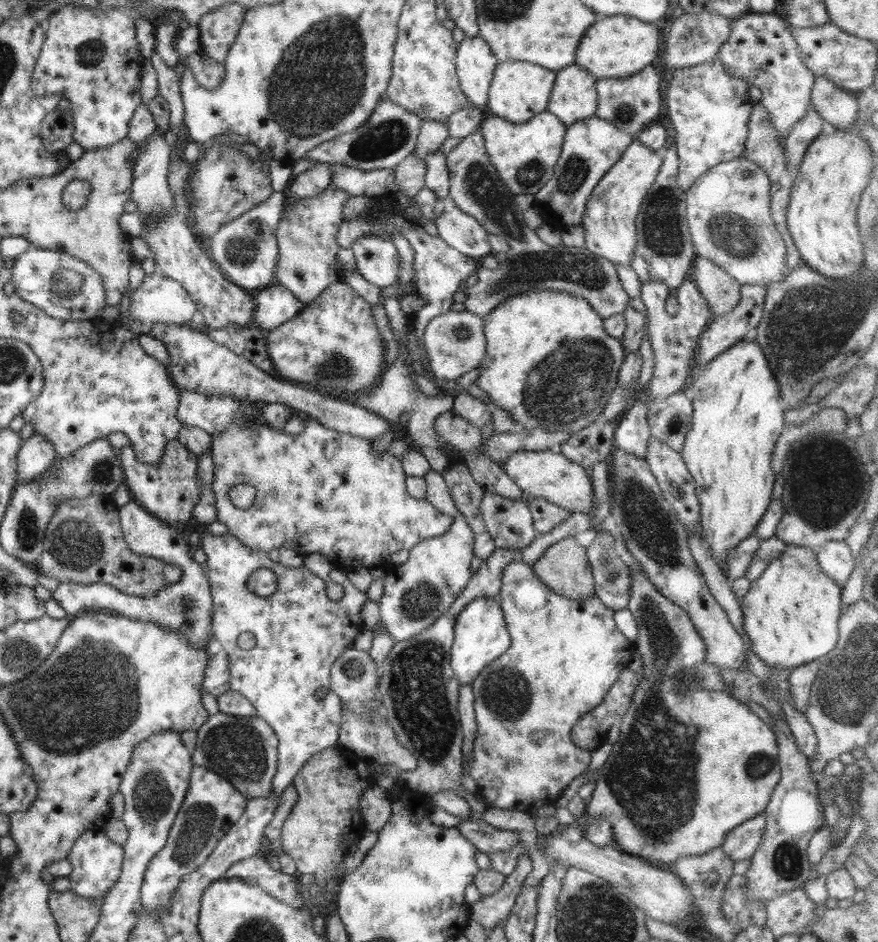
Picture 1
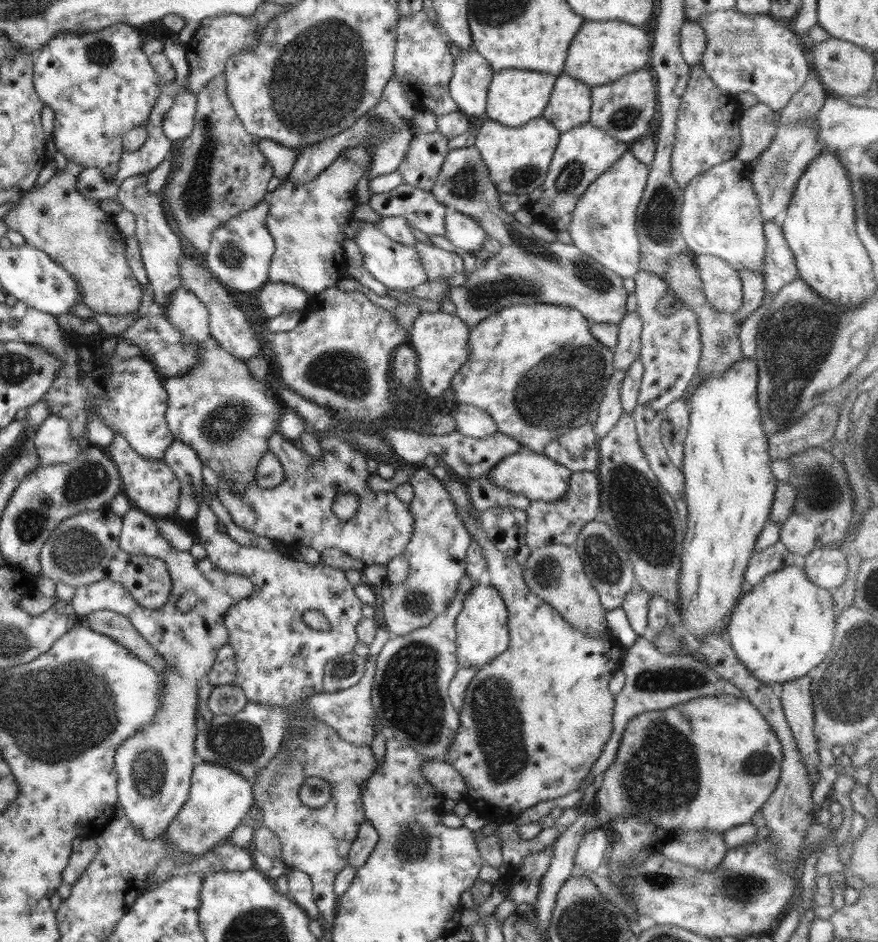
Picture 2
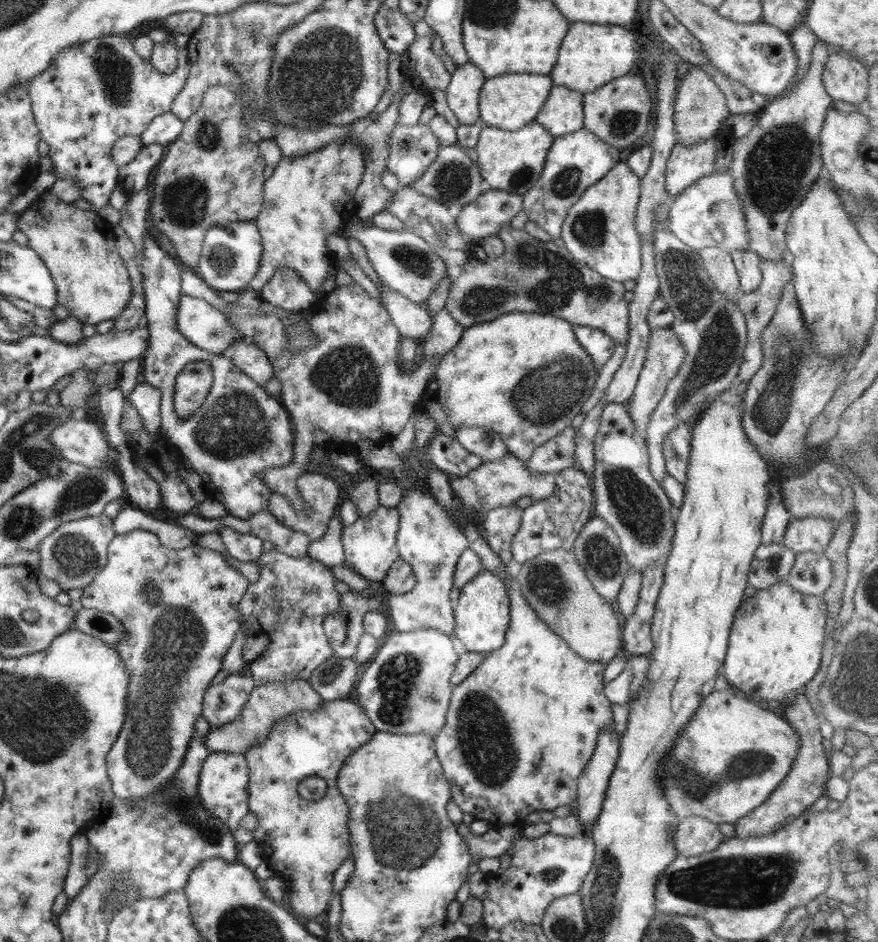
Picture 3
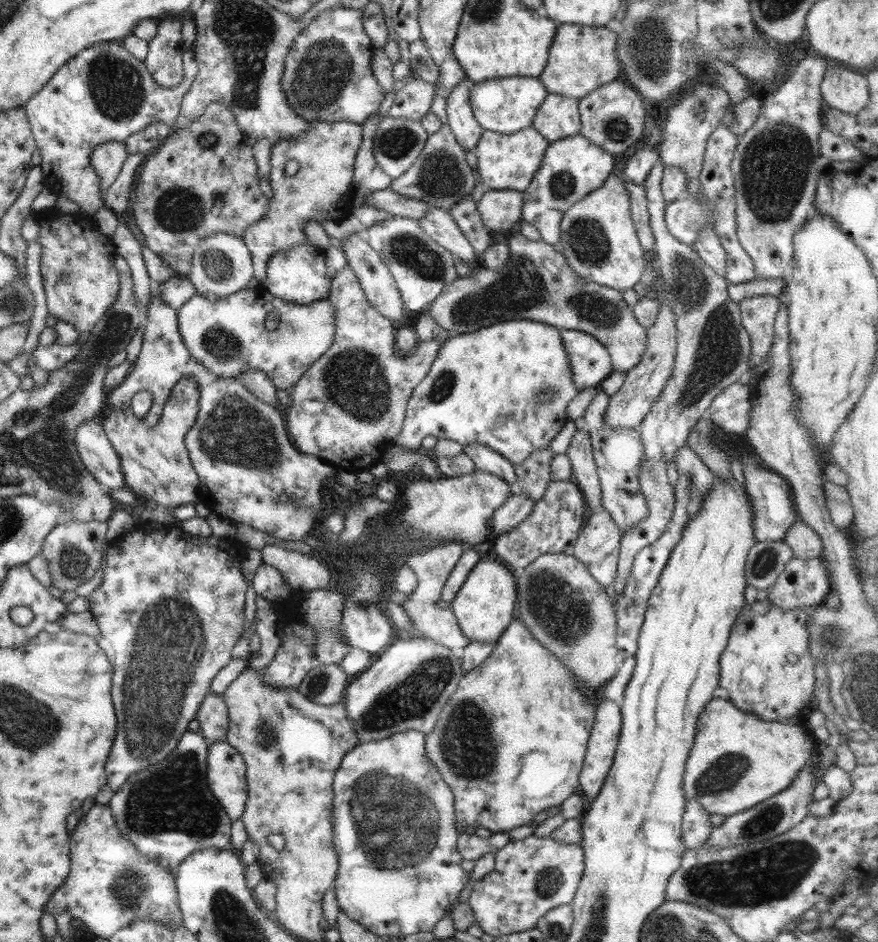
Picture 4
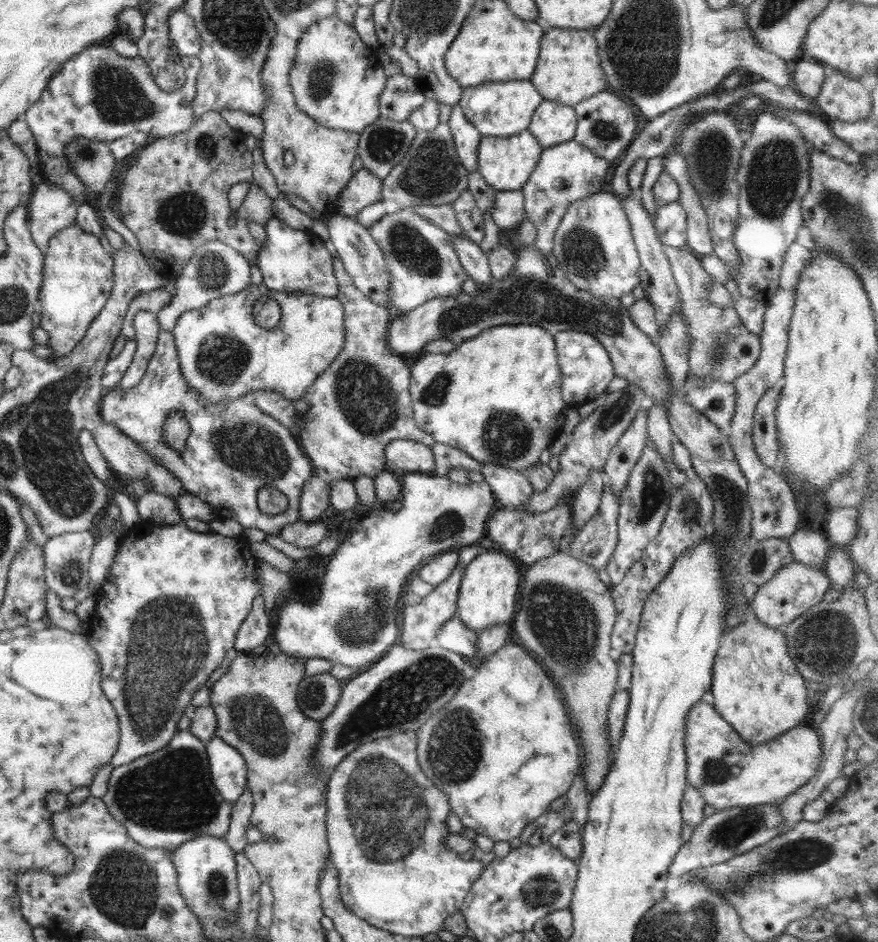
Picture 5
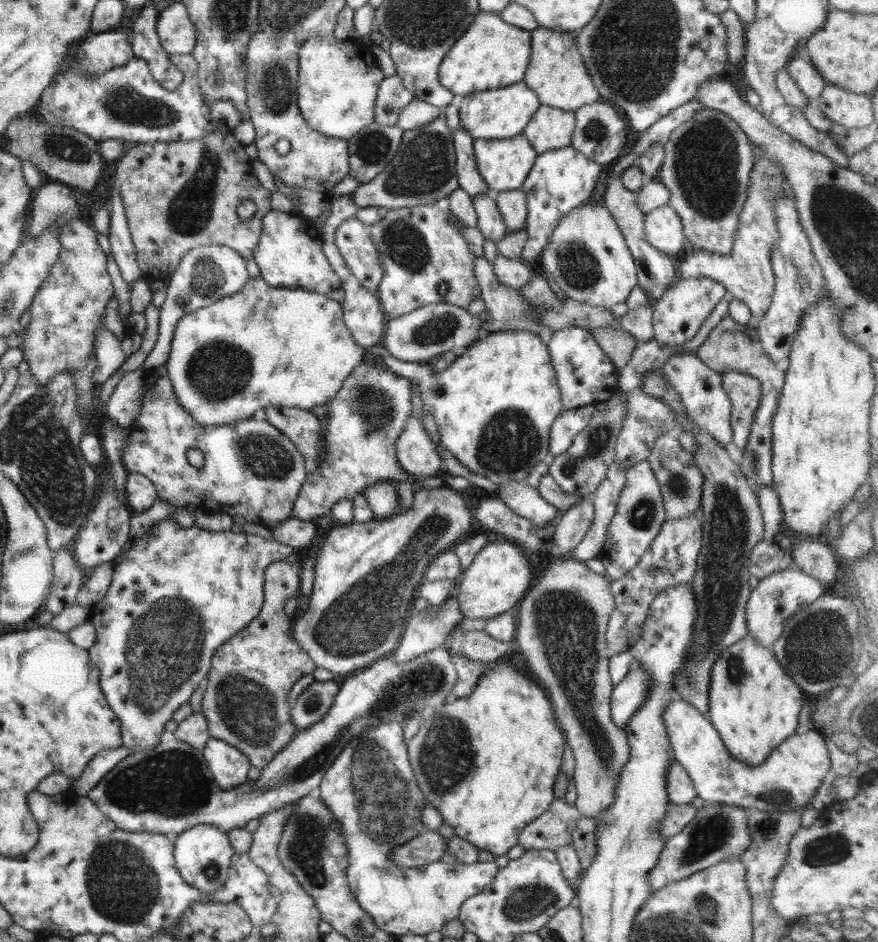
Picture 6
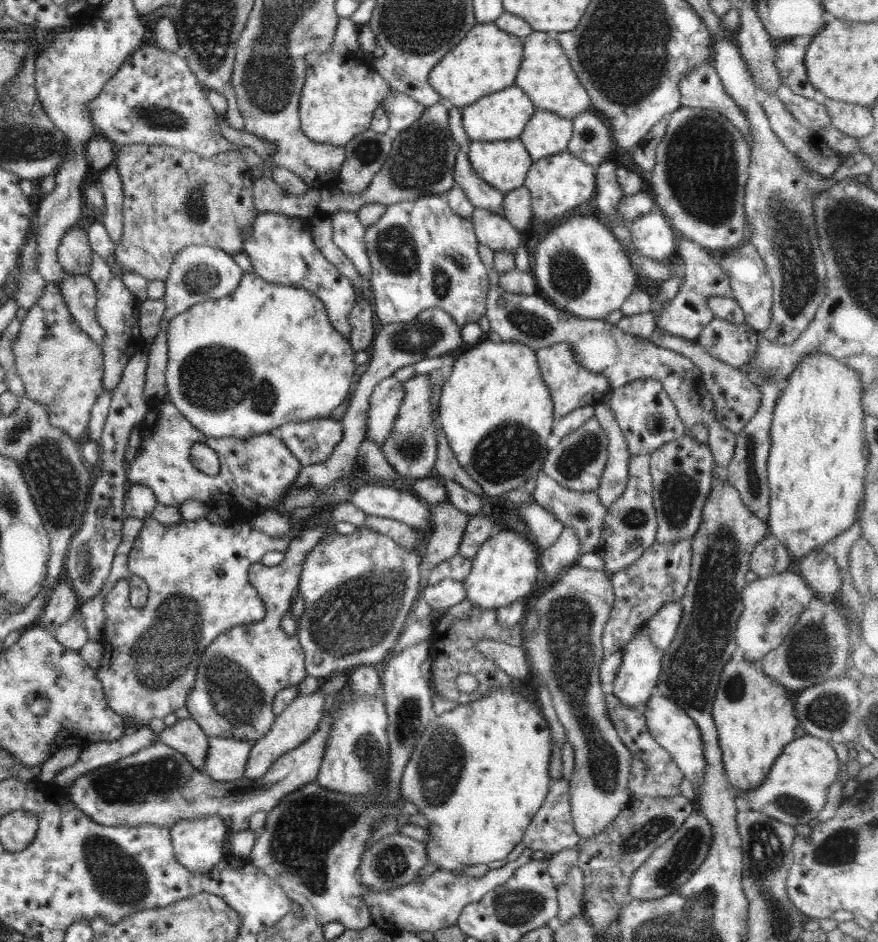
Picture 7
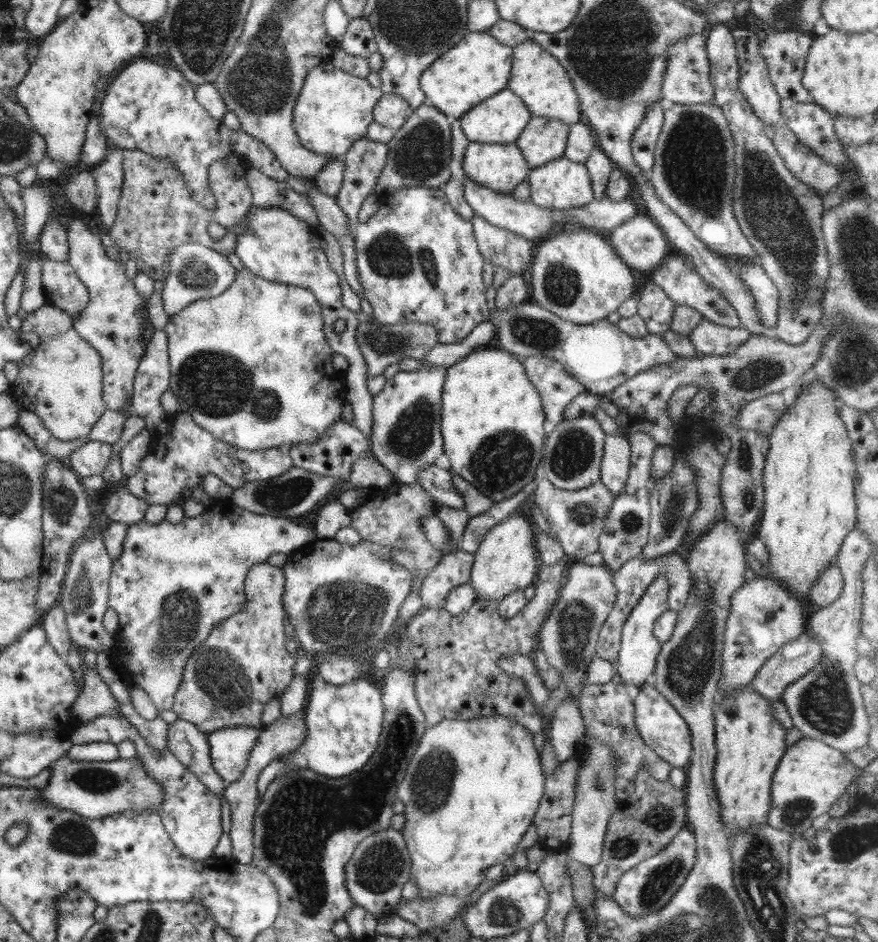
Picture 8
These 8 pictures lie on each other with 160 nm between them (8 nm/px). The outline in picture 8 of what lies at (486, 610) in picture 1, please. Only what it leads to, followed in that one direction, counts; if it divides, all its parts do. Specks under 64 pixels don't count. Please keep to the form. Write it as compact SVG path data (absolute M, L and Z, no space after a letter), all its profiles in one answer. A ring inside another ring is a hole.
M514 512L493 526L473 552L474 562L469 583L477 592L478 598L499 601L507 594L523 591L533 584L540 563L536 541L535 526L520 513Z

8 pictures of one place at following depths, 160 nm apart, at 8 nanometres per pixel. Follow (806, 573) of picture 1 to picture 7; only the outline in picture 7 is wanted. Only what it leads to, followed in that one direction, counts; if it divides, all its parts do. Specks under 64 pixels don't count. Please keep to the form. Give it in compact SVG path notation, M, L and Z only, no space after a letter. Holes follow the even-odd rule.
M735 653L735 656L724 665L711 713L718 732L718 742L728 786L748 793L766 779L774 761L782 753L782 749L796 736L794 729L798 726L799 720L795 714L793 697L794 692L786 690L779 682L772 680L759 669L756 662L745 660L741 653Z

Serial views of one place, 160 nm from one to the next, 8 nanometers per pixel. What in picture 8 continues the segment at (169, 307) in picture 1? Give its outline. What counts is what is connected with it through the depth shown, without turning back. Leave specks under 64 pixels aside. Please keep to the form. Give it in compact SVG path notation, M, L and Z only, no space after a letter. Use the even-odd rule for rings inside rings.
M245 267L236 274L232 286L223 294L213 298L201 299L186 305L183 312L169 316L166 328L167 349L169 350L169 369L171 390L180 404L180 410L187 412L194 422L204 430L213 434L218 440L228 442L244 450L266 450L266 448L289 448L295 444L310 444L325 435L325 432L335 422L341 420L343 405L345 404L344 379L345 371L332 367L332 357L335 352L326 342L323 328L321 306L310 290L300 286L286 285L266 281L264 278L252 274Z

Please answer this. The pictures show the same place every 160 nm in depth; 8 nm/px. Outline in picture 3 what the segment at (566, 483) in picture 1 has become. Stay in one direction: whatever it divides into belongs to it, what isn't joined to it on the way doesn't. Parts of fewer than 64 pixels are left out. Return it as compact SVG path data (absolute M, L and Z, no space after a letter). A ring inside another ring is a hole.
M508 451L502 460L482 463L477 469L462 477L455 477L449 483L465 514L471 520L481 521L487 511L514 504L519 498L532 497L535 501L552 495L555 489L555 473L533 472L527 468L524 460Z

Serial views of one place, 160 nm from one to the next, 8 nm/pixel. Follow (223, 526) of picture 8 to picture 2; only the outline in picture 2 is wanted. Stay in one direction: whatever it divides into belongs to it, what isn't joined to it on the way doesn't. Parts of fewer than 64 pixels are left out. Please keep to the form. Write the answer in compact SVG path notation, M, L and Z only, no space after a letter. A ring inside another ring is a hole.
M132 506L123 516L123 526L119 536L119 545L122 550L134 555L144 555L161 558L168 567L172 588L170 596L164 606L150 610L140 606L136 601L126 598L120 584L110 581L93 582L91 585L79 586L75 595L70 600L73 606L73 614L85 616L95 610L111 610L126 616L134 625L138 634L152 645L152 648L164 659L169 666L167 671L162 672L163 695L161 696L161 709L155 714L153 721L140 727L138 734L128 738L118 746L114 765L116 765L117 800L118 807L123 810L131 825L145 838L152 840L164 834L169 824L178 816L182 806L188 801L191 787L192 772L195 760L195 737L198 730L196 722L198 694L197 690L203 676L206 676L212 667L218 650L228 643L229 634L224 626L226 610L241 598L250 596L255 589L250 578L239 574L230 574L214 566L208 558L197 559L189 551L176 550L164 538L156 527L153 516ZM185 597L189 602L189 611L183 613L176 607L179 598Z

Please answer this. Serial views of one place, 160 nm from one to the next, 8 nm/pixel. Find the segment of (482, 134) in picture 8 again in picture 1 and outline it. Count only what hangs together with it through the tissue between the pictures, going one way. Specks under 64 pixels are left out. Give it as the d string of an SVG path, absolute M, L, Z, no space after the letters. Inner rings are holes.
M504 61L496 65L488 91L485 111L488 115L505 118L508 122L522 123L547 110L556 73L542 66L522 61Z

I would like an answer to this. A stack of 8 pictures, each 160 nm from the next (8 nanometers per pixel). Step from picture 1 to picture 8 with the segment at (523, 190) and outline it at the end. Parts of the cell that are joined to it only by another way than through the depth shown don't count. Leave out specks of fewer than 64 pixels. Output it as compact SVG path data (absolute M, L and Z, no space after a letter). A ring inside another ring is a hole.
M470 142L463 156L463 171L470 180L486 188L498 193L511 193L517 184L526 180L530 168L515 142L506 144Z

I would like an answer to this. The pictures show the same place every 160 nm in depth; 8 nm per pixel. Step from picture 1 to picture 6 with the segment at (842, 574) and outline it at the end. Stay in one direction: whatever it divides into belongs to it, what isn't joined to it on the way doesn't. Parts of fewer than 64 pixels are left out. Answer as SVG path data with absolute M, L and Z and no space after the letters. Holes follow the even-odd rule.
M790 568L773 572L761 578L758 585L752 588L746 605L746 624L753 638L762 646L771 648L773 642L782 634L788 618L794 616L801 608L806 608L814 600L826 592L826 584L798 568Z

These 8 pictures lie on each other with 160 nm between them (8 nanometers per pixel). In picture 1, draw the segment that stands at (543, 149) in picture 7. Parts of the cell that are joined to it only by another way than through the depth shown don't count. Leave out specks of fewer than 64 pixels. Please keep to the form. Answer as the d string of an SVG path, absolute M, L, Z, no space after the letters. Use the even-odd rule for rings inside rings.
M574 63L556 73L554 88L547 104L547 111L555 114L567 127L594 116L597 109L597 78L585 68Z

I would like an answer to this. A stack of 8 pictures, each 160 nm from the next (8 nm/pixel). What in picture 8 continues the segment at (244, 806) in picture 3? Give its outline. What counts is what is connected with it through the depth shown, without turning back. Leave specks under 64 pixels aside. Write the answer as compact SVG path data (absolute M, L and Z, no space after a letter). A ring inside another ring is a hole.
M236 725L207 734L212 766L225 785L243 776L260 732L258 728Z

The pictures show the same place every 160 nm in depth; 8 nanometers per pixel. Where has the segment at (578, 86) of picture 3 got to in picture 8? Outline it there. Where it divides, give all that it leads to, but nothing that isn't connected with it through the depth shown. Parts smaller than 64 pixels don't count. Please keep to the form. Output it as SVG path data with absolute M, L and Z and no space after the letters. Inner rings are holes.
M532 40L517 44L514 49L510 78L507 88L517 94L532 116L555 118L568 125L582 119L577 92L566 69L550 52Z

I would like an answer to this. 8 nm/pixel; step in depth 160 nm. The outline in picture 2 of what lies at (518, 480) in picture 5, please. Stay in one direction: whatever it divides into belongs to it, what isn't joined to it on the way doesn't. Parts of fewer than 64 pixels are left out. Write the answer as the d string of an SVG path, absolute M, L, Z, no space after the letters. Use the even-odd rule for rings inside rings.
M458 404L452 410L452 415L460 434L472 438L487 438L498 431L494 419L481 408Z

